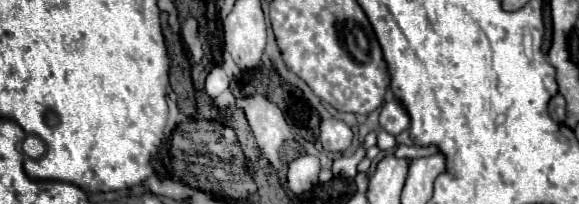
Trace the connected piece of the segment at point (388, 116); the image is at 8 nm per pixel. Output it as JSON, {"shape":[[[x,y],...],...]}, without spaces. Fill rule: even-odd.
{"shape":[[[392,99],[382,107],[378,123],[380,123],[382,131],[386,131],[390,135],[400,135],[402,131],[406,131],[410,127],[410,117],[404,111],[404,107],[396,99]]]}

